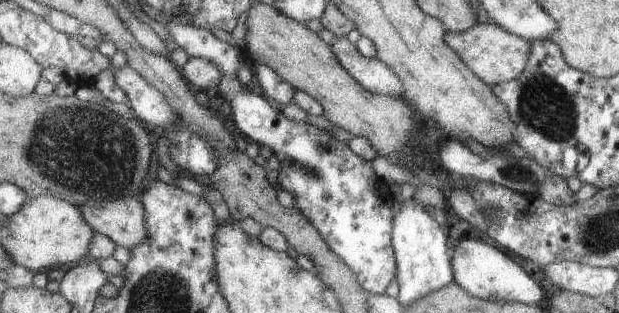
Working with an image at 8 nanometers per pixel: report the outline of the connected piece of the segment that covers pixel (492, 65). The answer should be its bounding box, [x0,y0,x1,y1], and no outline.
[445,22,531,87]

